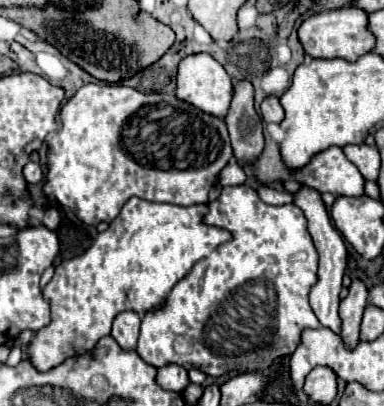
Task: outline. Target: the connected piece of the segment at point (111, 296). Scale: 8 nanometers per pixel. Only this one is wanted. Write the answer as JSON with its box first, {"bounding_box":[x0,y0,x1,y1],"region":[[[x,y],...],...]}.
{"bounding_box":[27,197,229,371],"region":[[[131,197],[121,209],[119,217],[109,225],[107,231],[99,233],[95,243],[79,257],[63,261],[55,267],[53,279],[43,287],[43,297],[51,305],[51,323],[33,333],[33,339],[27,343],[27,361],[37,371],[49,371],[69,357],[91,353],[97,341],[105,335],[111,335],[113,319],[123,311],[135,311],[139,315],[161,305],[171,293],[173,285],[189,273],[189,269],[203,257],[211,255],[221,243],[229,241],[229,231],[209,227],[201,221],[207,205],[171,205],[171,203],[153,203],[139,197]]]}

